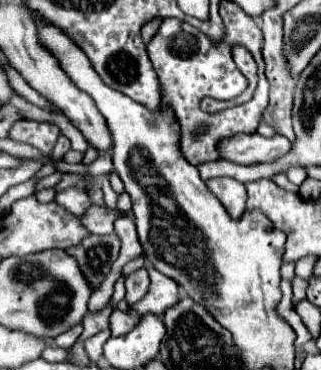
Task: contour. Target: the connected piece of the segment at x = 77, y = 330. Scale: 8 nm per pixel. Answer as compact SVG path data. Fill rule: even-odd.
M76 324L66 331L65 333L55 337L56 344L60 345L62 348L70 348L76 341L77 338L82 334L83 327L81 324Z

